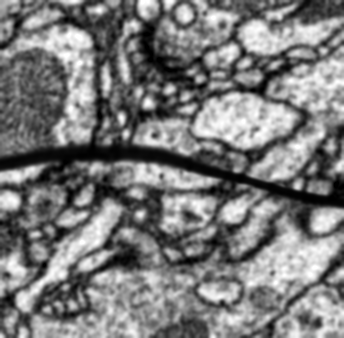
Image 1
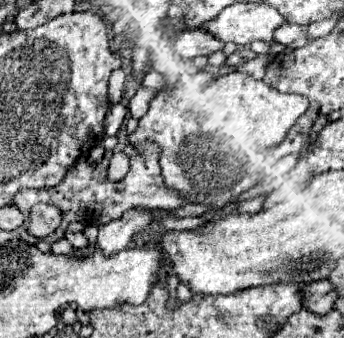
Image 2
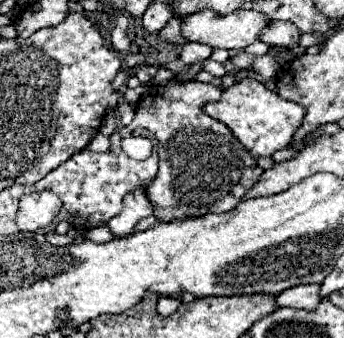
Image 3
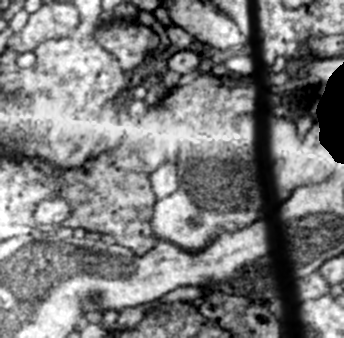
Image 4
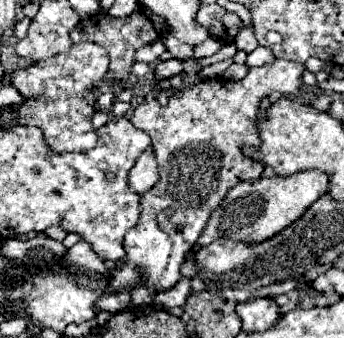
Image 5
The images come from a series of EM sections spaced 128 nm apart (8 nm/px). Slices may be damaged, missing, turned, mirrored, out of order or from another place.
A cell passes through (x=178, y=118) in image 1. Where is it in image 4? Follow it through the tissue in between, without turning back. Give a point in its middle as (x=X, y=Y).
(x=224, y=165)

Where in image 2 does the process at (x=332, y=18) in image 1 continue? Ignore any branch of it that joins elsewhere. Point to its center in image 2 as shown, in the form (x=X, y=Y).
(x=240, y=23)

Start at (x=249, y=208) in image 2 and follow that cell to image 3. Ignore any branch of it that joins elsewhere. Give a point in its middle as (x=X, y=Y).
(x=342, y=155)

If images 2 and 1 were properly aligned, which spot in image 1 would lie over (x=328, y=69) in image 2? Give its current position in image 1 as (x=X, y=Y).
(x=331, y=84)

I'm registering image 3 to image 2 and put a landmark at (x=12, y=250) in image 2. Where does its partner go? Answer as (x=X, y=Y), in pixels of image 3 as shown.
(x=8, y=246)

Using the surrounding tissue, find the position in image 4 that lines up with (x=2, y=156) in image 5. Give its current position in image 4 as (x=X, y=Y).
(x=17, y=155)

